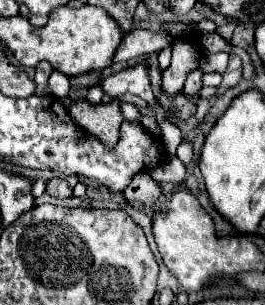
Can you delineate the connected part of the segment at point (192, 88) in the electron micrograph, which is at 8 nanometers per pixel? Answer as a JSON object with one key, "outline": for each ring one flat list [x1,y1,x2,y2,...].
{"outline":[[193,69,189,75,187,75,187,81,185,81,185,85,183,85,183,93,185,95,189,95,189,97,195,97,195,95,199,95,199,91,201,91,201,77,203,77,203,73,201,73,201,69]]}

